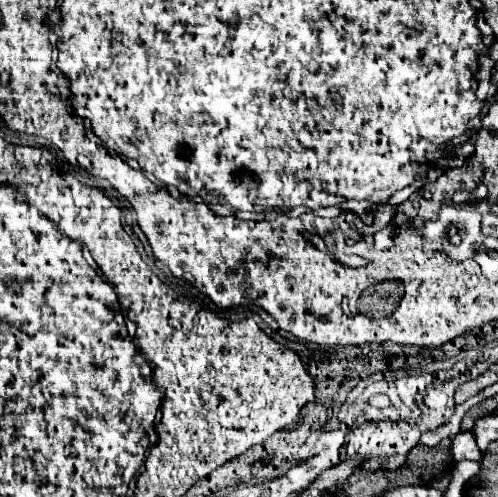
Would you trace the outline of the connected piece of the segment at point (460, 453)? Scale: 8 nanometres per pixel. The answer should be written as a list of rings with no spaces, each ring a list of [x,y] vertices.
[[[459,432],[453,440],[451,440],[451,458],[455,462],[461,460],[481,460],[481,450],[475,444],[475,438],[471,432]]]

